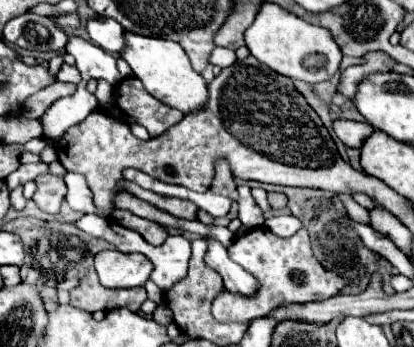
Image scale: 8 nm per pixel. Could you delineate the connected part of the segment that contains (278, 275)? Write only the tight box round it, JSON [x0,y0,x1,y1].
[213,226,349,322]

